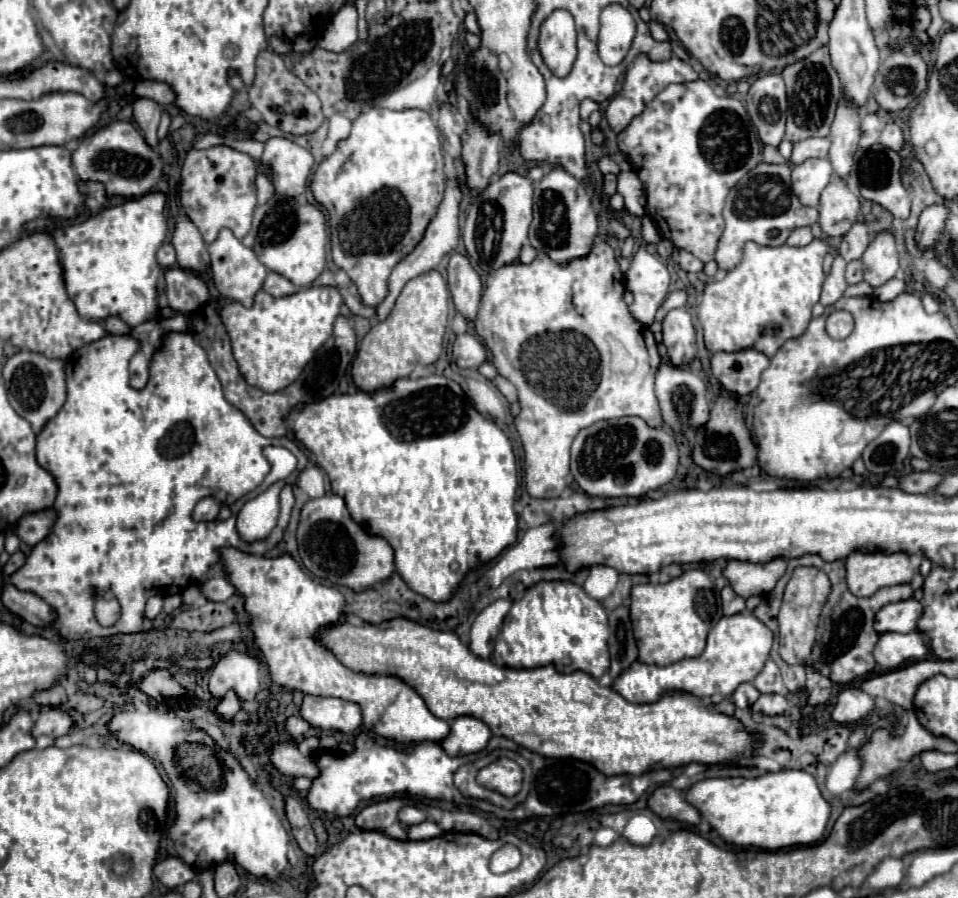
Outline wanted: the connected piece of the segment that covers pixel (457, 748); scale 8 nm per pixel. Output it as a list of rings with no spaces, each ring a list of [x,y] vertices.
[[[457,716],[449,722],[449,726],[451,730],[441,740],[441,746],[451,756],[479,752],[485,748],[487,740],[491,738],[489,726],[473,716]]]

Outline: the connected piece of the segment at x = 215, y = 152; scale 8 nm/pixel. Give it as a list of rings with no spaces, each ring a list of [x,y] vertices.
[[[213,146],[207,150],[189,150],[181,168],[181,206],[185,214],[191,218],[191,222],[199,228],[205,244],[211,244],[221,228],[229,228],[239,240],[249,232],[253,208],[257,206],[257,194],[255,194],[255,176],[257,168],[249,154],[233,150],[229,146]]]

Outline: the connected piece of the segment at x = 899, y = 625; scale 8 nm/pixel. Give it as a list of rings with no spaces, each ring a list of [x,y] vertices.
[[[913,598],[893,602],[883,606],[875,618],[875,630],[879,634],[885,632],[911,632],[915,630],[917,618],[921,616],[921,604]]]

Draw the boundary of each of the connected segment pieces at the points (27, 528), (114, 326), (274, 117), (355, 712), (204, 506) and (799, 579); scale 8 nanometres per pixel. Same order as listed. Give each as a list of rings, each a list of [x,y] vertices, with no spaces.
[[[53,508],[35,512],[35,514],[27,514],[17,522],[15,532],[25,544],[35,546],[37,542],[41,542],[53,530],[55,520],[57,520],[57,514],[55,514]]]
[[[107,318],[105,330],[107,334],[129,334],[129,326],[125,326],[119,318]]]
[[[265,50],[257,56],[257,74],[255,74],[253,86],[249,88],[249,104],[261,112],[263,122],[267,122],[269,126],[281,128],[283,132],[289,132],[289,134],[313,132],[325,120],[325,116],[321,112],[319,96],[313,90],[309,90],[285,66],[285,62],[281,60],[279,54],[275,54],[271,50]]]
[[[305,696],[301,704],[301,716],[317,728],[353,732],[361,726],[361,706],[341,698]]]
[[[203,498],[197,502],[195,510],[193,510],[193,520],[201,522],[201,520],[215,520],[215,516],[219,514],[219,502],[215,498]]]
[[[799,566],[793,570],[791,580],[787,582],[783,602],[779,608],[779,656],[787,664],[801,664],[809,656],[813,644],[815,644],[815,632],[817,632],[817,622],[821,608],[827,600],[829,594],[829,578],[825,572],[813,566]]]

